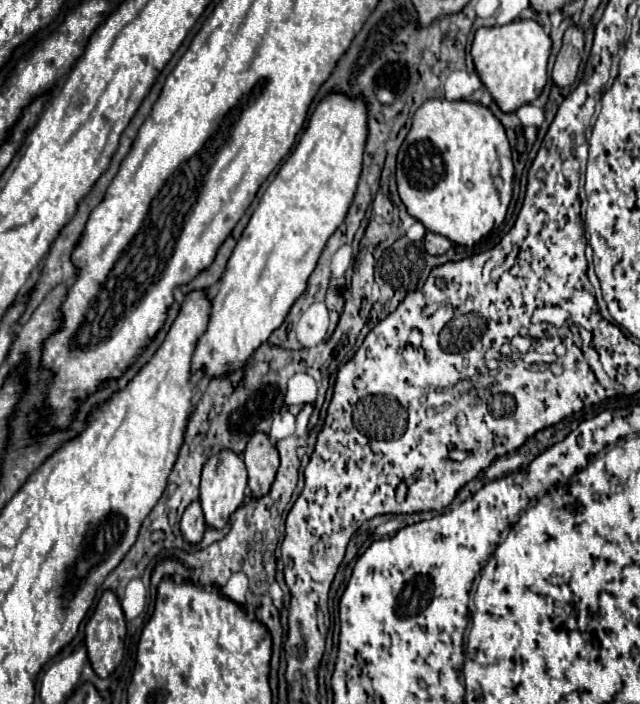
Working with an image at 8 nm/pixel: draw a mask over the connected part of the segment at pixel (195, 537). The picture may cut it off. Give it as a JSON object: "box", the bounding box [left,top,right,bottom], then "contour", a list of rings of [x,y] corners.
{"box":[180,501,206,545],"contour":[[[194,501],[192,505],[188,505],[188,509],[184,511],[184,515],[180,519],[180,533],[182,533],[182,537],[184,537],[186,543],[196,545],[196,543],[202,541],[204,531],[206,531],[204,515],[202,515],[200,503]]]}

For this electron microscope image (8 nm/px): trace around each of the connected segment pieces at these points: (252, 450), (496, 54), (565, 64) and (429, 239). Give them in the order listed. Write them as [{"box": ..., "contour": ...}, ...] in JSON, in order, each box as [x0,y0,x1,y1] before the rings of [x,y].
[{"box":[242,433,280,497],"contour":[[[254,433],[242,453],[242,459],[248,469],[248,489],[252,497],[264,497],[270,491],[280,465],[276,447],[270,443],[268,435]]]},{"box":[472,19,552,113],"contour":[[[516,19],[502,27],[482,27],[472,41],[472,61],[482,85],[490,91],[496,105],[504,113],[516,111],[520,105],[532,103],[546,85],[546,63],[552,41],[542,25],[532,19]]]},{"box":[552,25,584,87],"contour":[[[572,25],[564,33],[564,43],[552,69],[552,79],[558,87],[570,87],[576,81],[582,53],[584,53],[584,33]]]},{"box":[424,233,452,255],"contour":[[[426,233],[426,237],[424,237],[424,249],[430,253],[430,255],[444,255],[448,249],[452,247],[452,243],[446,239],[446,237],[442,237],[442,235],[438,235],[438,233]]]}]

